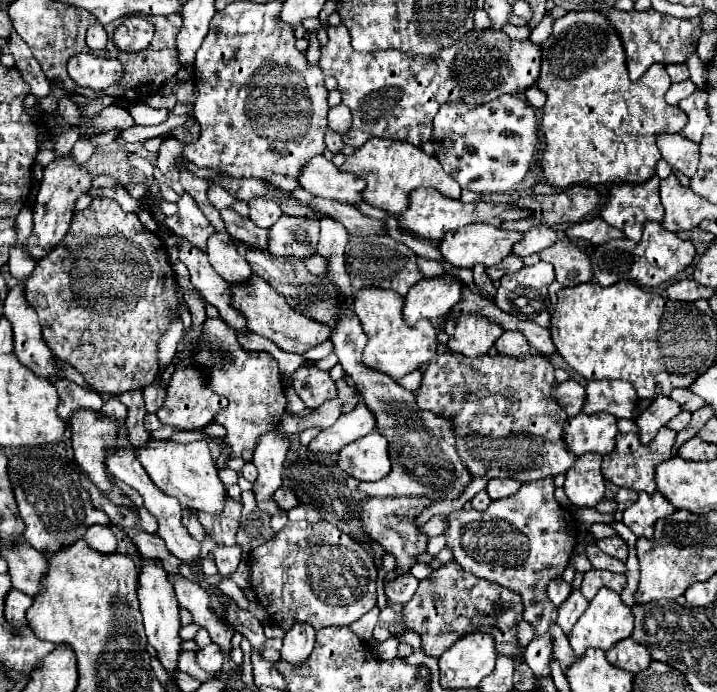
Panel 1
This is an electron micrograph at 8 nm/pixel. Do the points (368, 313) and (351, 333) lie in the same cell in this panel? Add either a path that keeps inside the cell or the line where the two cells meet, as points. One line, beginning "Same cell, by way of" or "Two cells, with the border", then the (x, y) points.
Two cells, with the border (352, 309), (359, 318), (365, 335), (368, 337), (367, 346), (362, 352), (362, 362), (368, 368), (387, 374), (392, 380), (396, 381)

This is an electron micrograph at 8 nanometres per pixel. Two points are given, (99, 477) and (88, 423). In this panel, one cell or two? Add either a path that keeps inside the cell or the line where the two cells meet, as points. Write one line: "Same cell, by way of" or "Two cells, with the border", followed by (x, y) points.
Same cell, by way of (93, 450)

